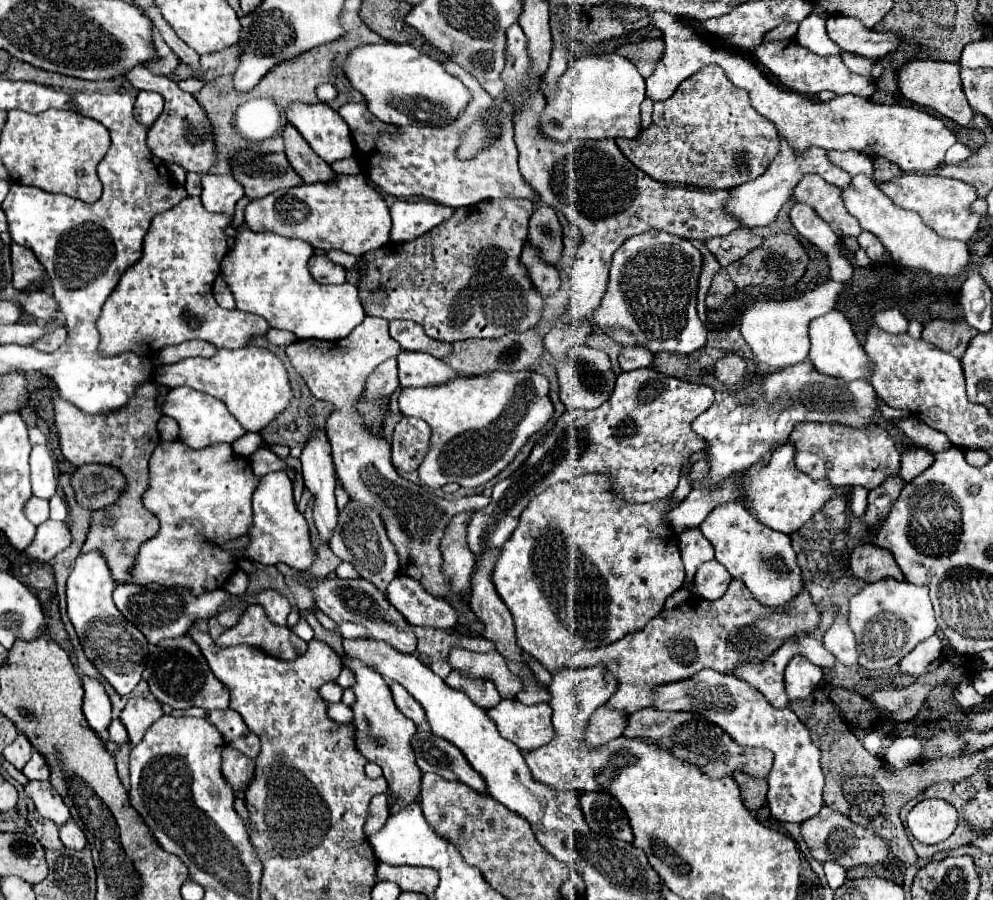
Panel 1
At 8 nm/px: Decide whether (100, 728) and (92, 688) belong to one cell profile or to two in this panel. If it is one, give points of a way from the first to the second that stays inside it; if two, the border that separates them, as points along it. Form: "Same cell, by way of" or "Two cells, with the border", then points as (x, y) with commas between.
Same cell, by way of (100, 708)

